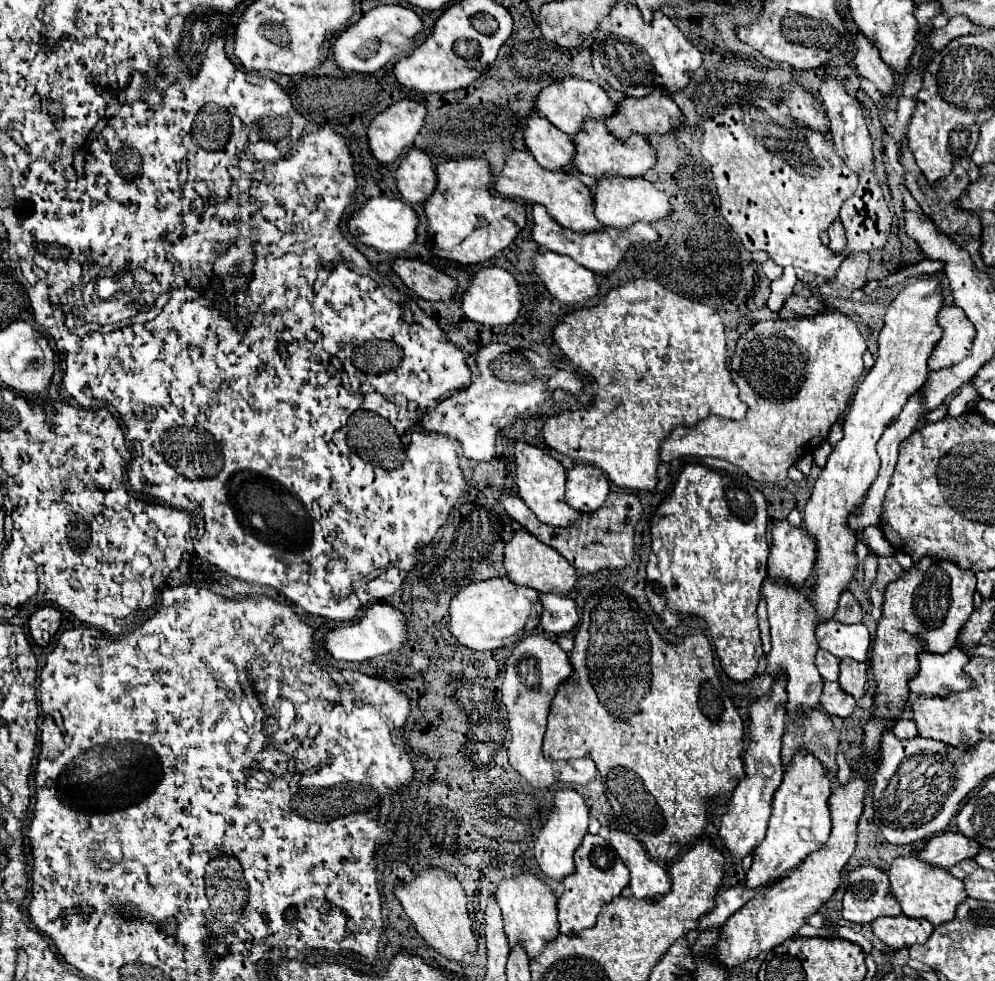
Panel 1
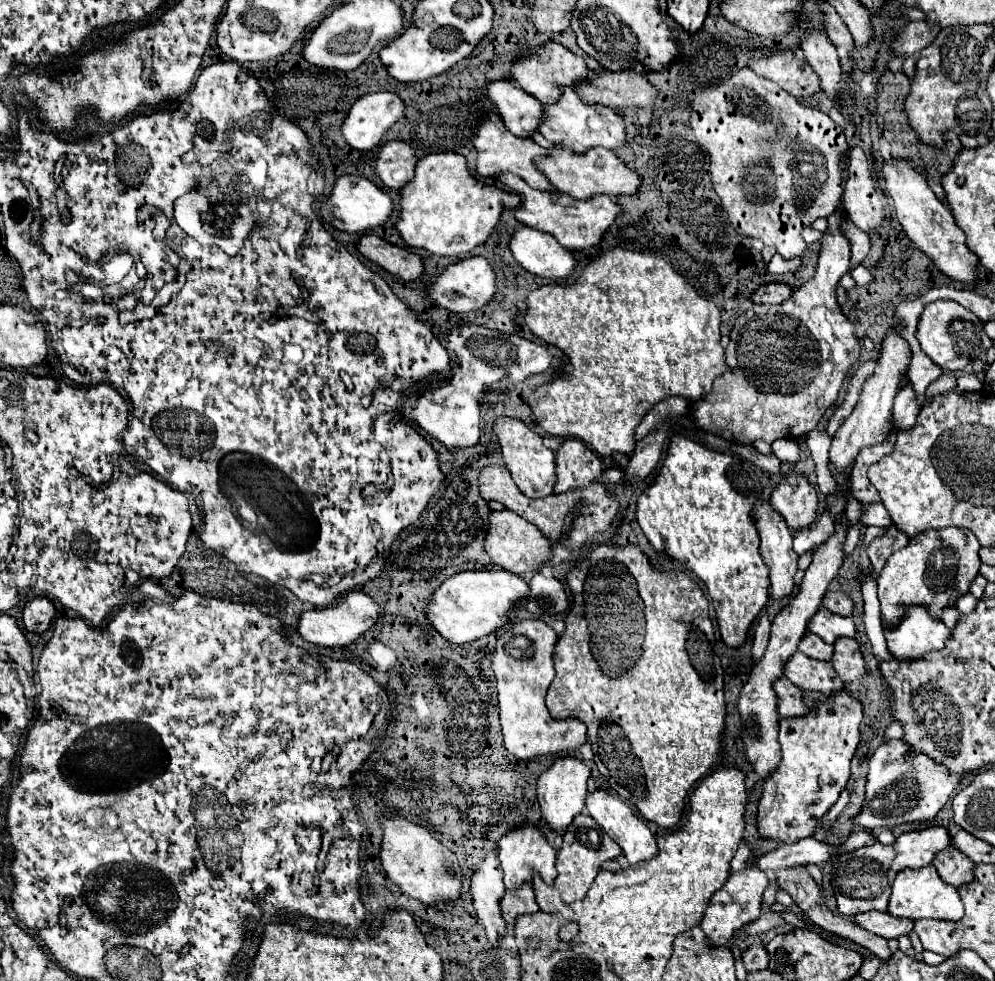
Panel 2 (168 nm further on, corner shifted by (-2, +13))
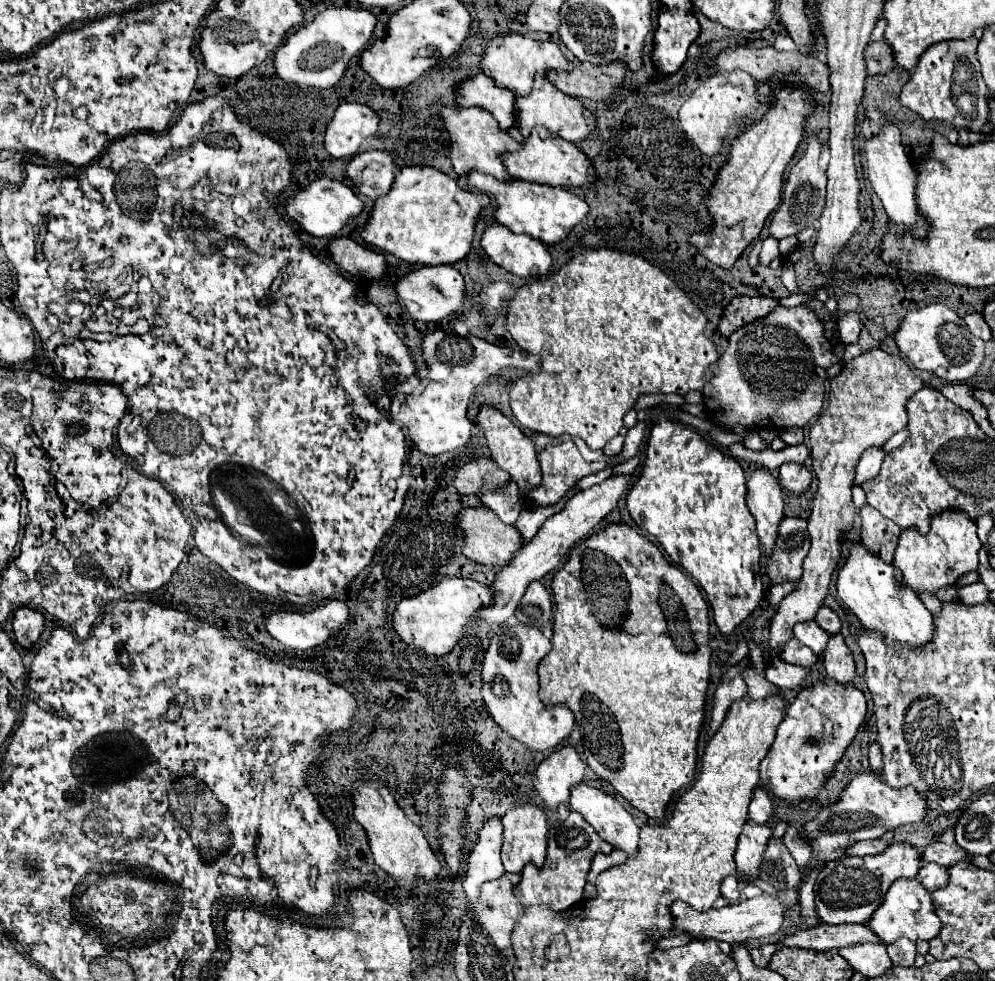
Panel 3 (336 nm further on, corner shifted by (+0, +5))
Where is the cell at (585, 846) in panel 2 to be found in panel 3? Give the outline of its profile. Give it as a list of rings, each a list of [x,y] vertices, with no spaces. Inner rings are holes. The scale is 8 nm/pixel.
[[[571,810],[569,818],[561,820],[555,828],[551,828],[549,836],[549,848],[547,848],[547,860],[543,868],[535,868],[533,864],[523,868],[521,882],[517,886],[517,898],[519,902],[527,906],[541,906],[547,904],[555,912],[563,912],[571,908],[575,902],[583,898],[583,886],[587,882],[587,874],[591,868],[591,862],[595,854],[611,854],[613,848],[605,840],[599,838],[599,834],[579,816],[579,812]]]

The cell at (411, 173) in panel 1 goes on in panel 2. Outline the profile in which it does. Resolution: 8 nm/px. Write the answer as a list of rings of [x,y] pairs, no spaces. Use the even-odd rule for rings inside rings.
[[[401,140],[385,142],[375,158],[375,176],[389,190],[401,190],[413,180],[415,162],[417,158],[409,144]]]

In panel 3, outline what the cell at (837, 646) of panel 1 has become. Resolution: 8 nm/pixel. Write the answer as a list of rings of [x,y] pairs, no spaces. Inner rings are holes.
[[[815,620],[797,624],[797,626],[793,628],[793,636],[795,636],[801,644],[809,646],[815,654],[823,654],[823,652],[825,652],[825,646],[827,646],[827,642],[829,642],[829,638],[831,638],[831,634],[825,632]]]

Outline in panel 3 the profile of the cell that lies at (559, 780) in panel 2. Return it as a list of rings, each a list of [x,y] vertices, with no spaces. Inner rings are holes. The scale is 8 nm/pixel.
[[[571,746],[553,752],[539,764],[533,776],[533,786],[543,798],[547,810],[557,812],[561,804],[569,804],[571,786],[583,782],[583,772],[585,764]]]

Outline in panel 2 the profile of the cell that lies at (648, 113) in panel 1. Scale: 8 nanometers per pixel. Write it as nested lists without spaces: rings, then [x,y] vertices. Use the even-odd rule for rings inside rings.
[[[633,68],[621,72],[591,72],[589,78],[575,84],[575,90],[587,104],[603,104],[609,108],[647,108],[655,104],[655,88],[647,82],[645,70],[643,74]]]

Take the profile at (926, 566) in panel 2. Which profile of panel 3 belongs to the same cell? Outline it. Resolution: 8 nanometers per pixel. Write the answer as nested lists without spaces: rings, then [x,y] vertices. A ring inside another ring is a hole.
[[[941,512],[931,520],[931,532],[919,536],[919,532],[901,532],[893,566],[901,572],[901,584],[909,586],[915,594],[937,594],[945,586],[955,586],[957,580],[979,568],[977,526],[963,512]]]

